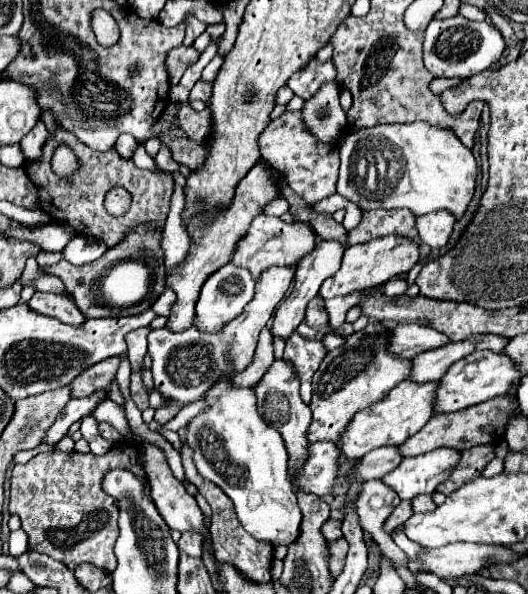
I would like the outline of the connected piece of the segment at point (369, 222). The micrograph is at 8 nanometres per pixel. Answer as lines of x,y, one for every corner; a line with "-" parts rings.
362,210
362,220
354,230
348,232
346,246
364,244
390,234
416,242
420,246
420,260
430,256
430,246
420,240
416,216
410,210

